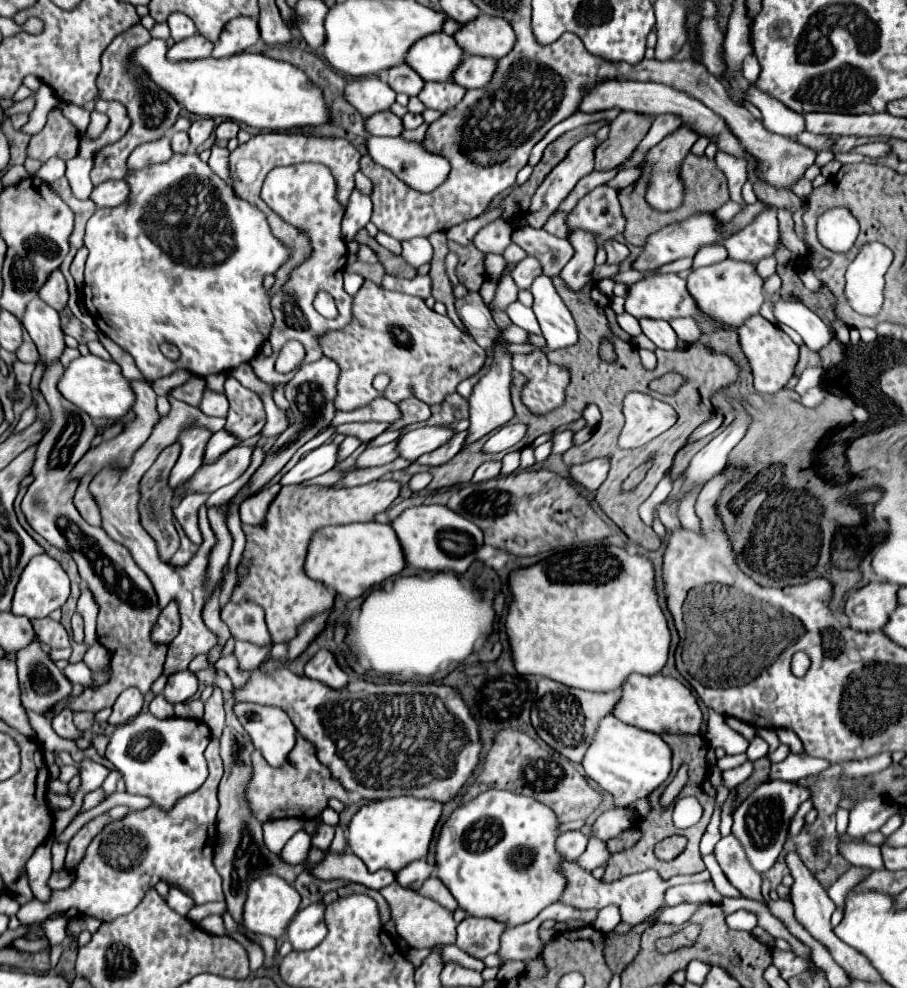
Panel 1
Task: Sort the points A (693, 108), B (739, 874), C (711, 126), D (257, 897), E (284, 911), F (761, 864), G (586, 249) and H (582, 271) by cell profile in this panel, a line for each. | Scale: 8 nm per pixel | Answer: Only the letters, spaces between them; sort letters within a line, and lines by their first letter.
A C
B
D E
F
G H

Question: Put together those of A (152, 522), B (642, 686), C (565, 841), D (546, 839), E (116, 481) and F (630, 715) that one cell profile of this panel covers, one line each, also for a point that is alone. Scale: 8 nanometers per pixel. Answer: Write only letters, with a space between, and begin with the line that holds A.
A
B F
C
D
E

